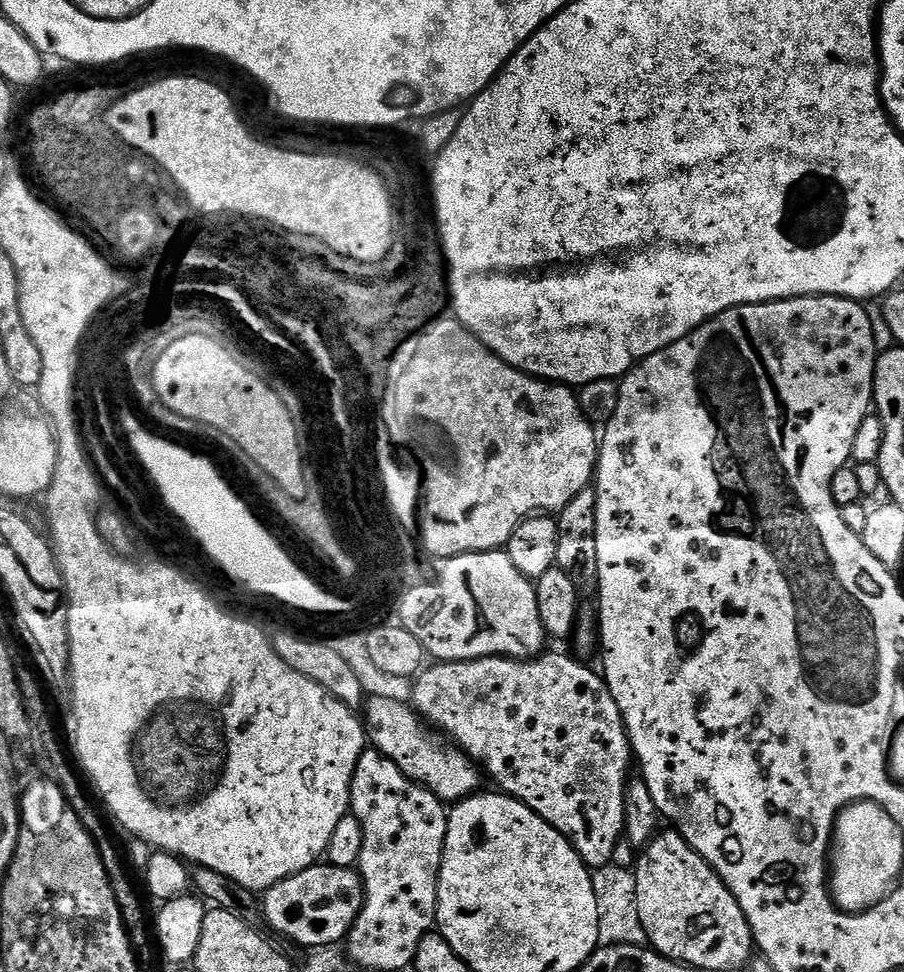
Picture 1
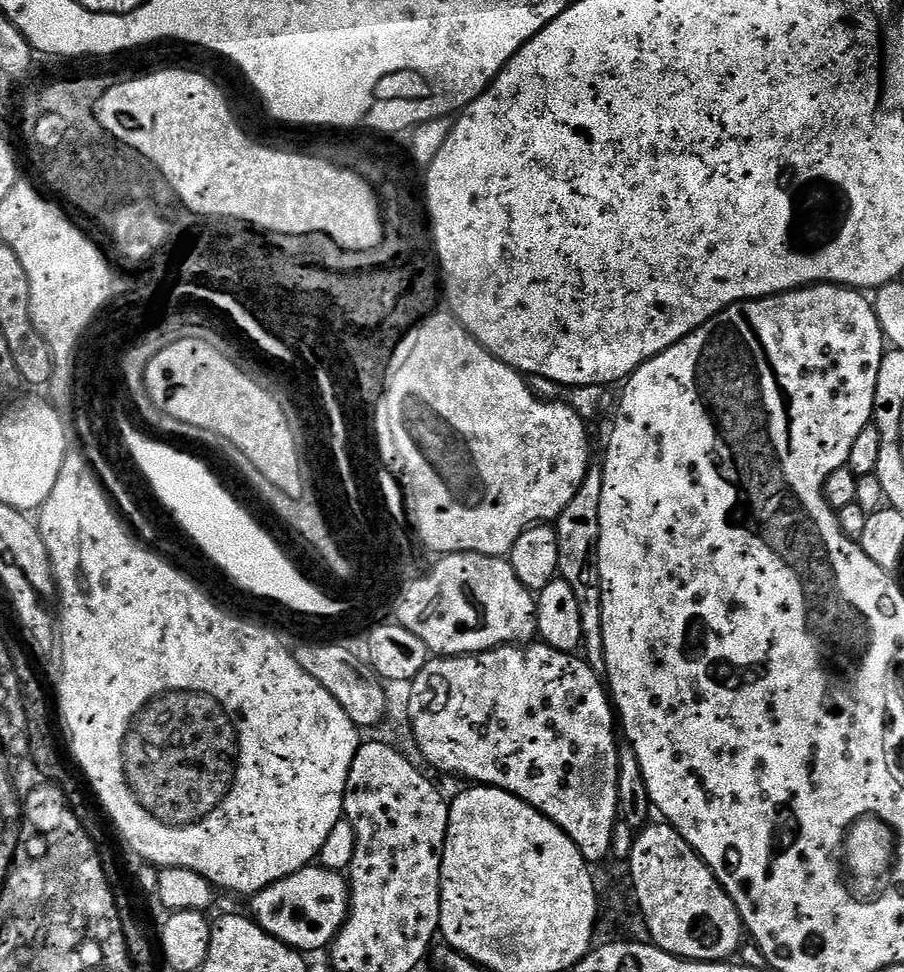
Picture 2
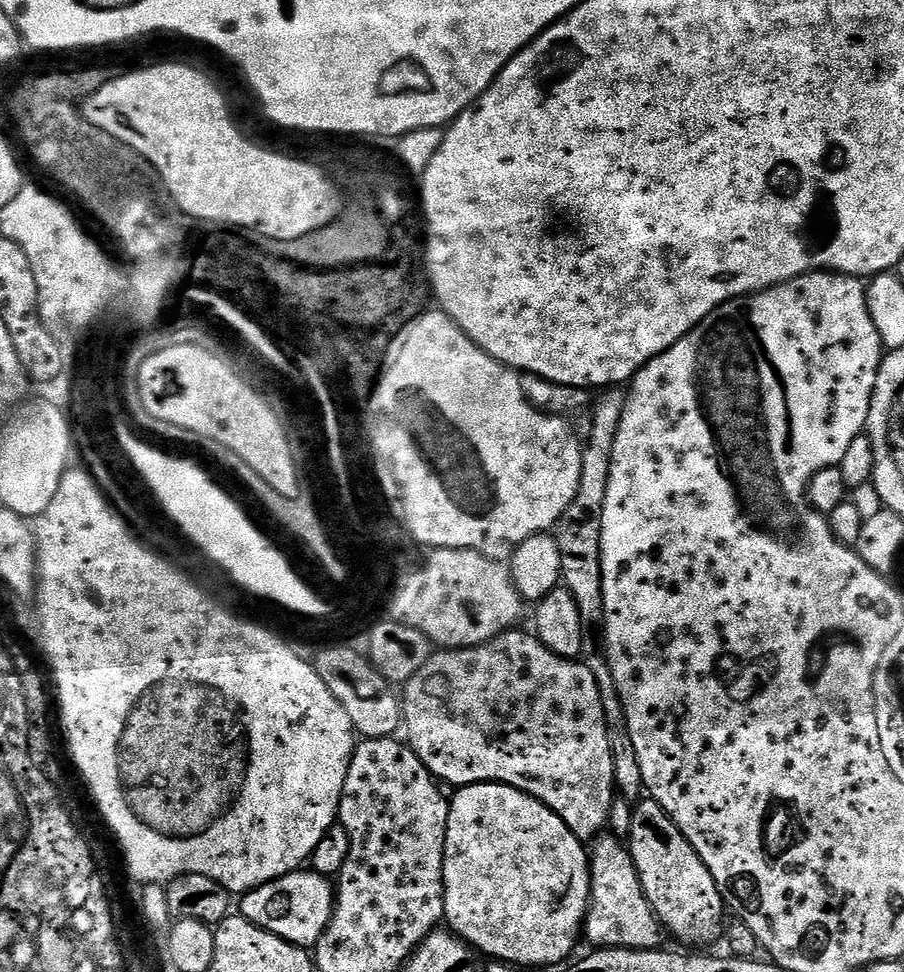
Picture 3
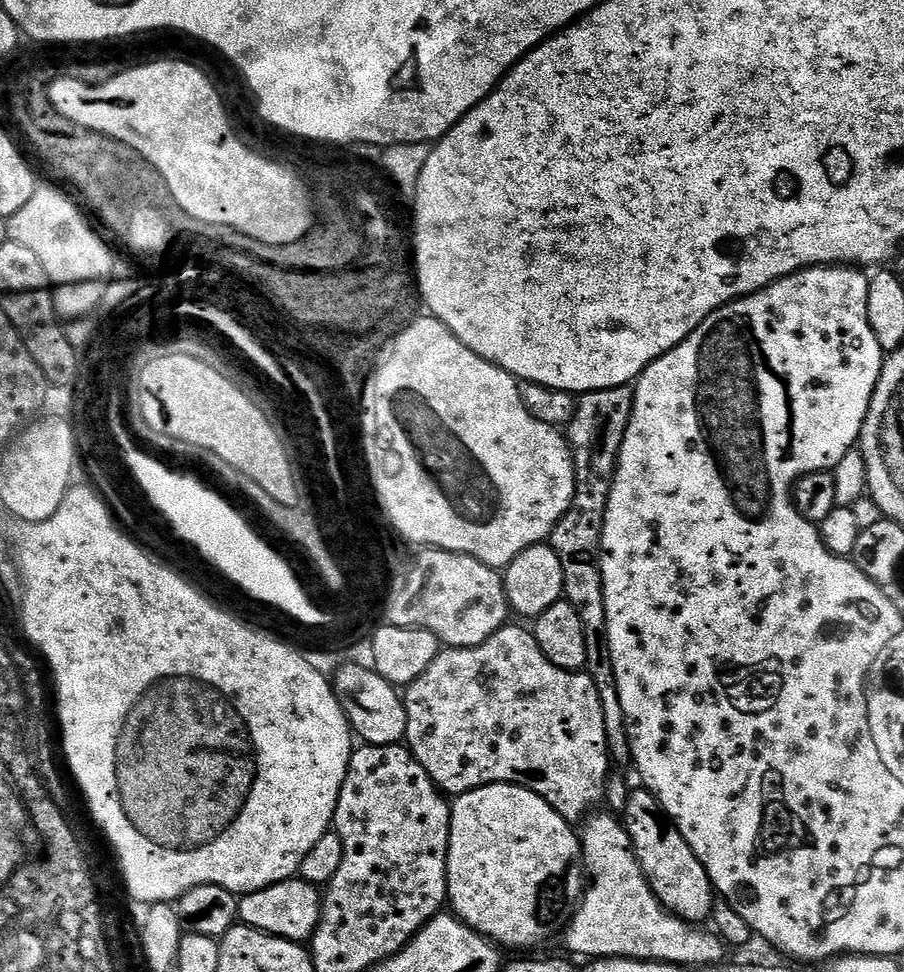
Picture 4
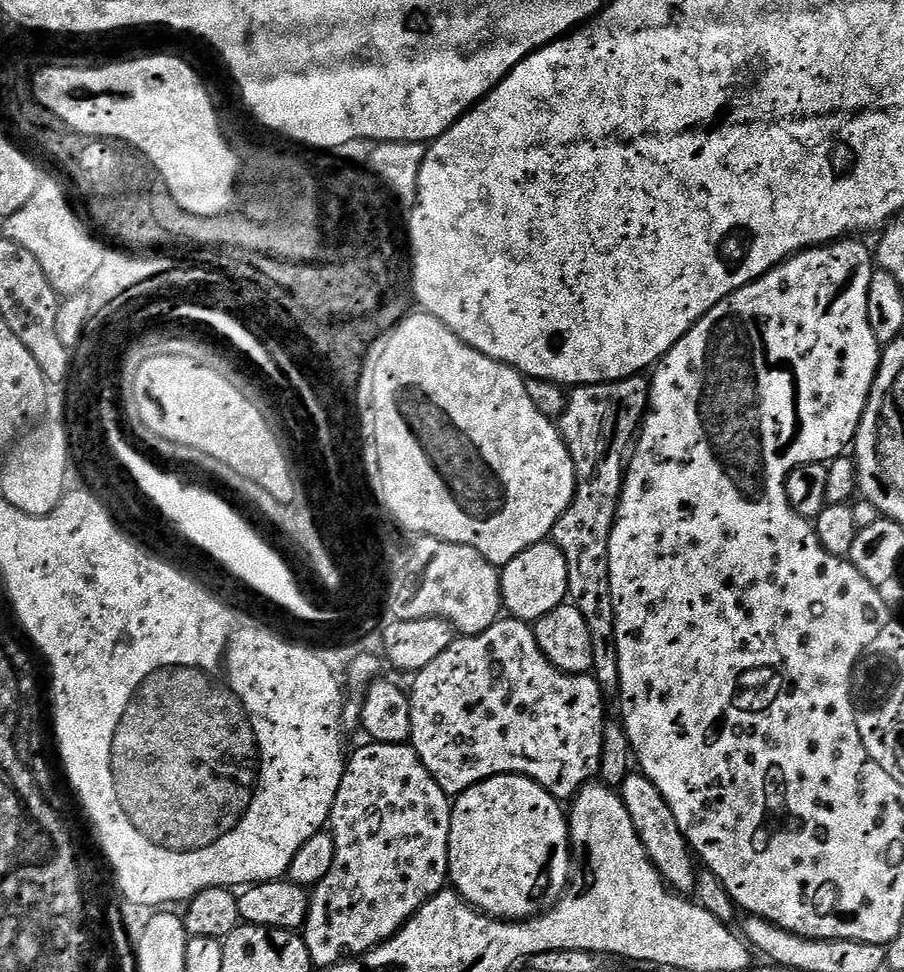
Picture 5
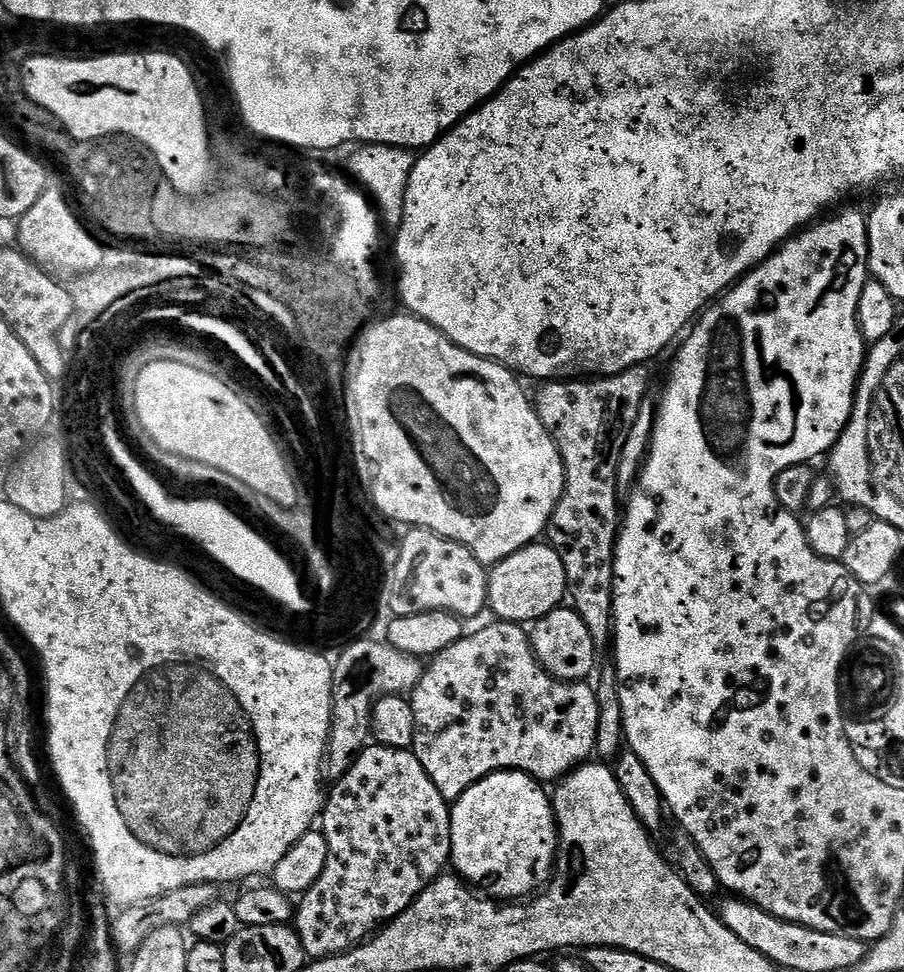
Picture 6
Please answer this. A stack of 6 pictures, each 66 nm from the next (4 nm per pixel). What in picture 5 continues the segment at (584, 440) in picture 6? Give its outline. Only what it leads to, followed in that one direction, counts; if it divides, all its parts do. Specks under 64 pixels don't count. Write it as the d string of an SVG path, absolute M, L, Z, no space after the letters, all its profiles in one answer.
M647 375L628 376L624 380L611 380L605 384L581 384L567 393L567 404L564 413L558 419L560 437L566 442L566 450L570 450L570 458L576 471L576 493L570 506L558 518L552 527L551 543L562 550L562 558L566 558L566 574L568 575L568 600L586 618L586 626L590 629L590 642L594 645L594 666L591 675L595 676L605 697L616 698L620 695L620 671L618 670L618 646L616 645L616 619L614 618L614 602L610 594L610 534L616 521L616 511L620 505L620 491L624 485L624 469L626 457L634 444L634 437L643 421L648 408Z

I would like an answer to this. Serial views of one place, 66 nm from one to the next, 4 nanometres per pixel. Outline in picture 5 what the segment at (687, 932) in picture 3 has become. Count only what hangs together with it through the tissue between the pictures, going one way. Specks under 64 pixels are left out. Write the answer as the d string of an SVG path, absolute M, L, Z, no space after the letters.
M633 770L624 779L618 791L630 814L630 822L634 822L634 830L638 830L638 838L642 838L642 846L650 862L654 862L660 877L674 891L681 894L692 894L696 886L698 864L682 830L678 830L678 822L674 819L674 813L670 811L670 806L666 806L666 798L662 798L658 786L654 786L654 782L650 782L650 778L646 778L643 772Z

